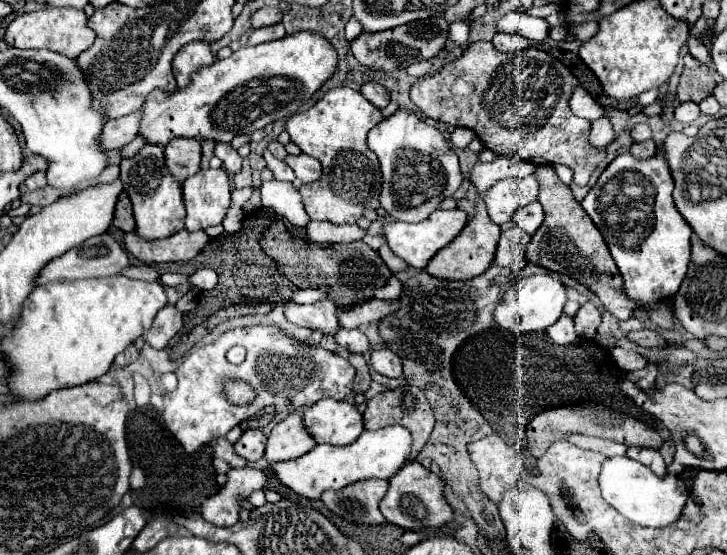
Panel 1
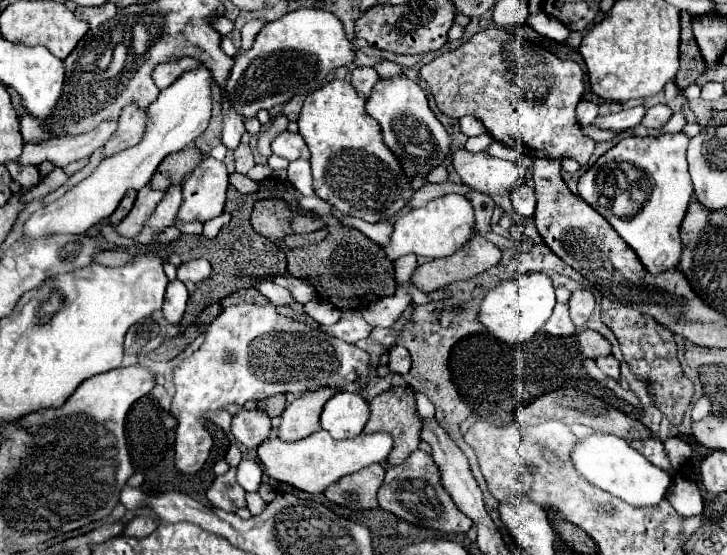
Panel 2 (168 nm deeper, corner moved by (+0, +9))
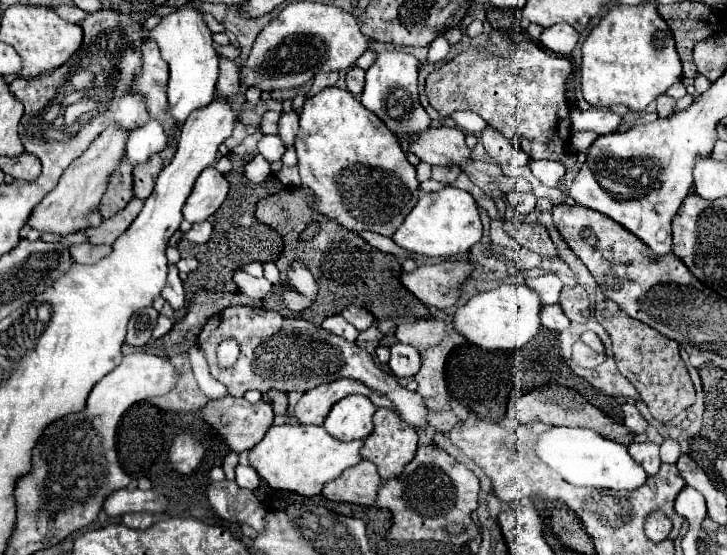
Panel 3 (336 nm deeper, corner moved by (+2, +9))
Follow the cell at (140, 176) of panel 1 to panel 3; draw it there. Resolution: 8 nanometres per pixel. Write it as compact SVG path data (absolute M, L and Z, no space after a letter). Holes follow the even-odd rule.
M132 198L132 202L124 210L120 210L116 216L112 216L110 220L102 220L102 224L96 226L96 228L88 228L88 232L86 232L88 242L92 242L92 244L112 244L134 222L134 218L142 210L142 206L144 206L144 200Z

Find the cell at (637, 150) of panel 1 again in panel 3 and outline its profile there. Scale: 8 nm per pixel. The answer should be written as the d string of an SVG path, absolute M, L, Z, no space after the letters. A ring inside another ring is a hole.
M666 94L658 96L658 100L656 100L656 114L658 114L658 118L672 116L674 114L674 108L676 108L676 100L674 98L670 98Z

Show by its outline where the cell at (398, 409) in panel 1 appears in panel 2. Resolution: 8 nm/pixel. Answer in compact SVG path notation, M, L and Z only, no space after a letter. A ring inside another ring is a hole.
M398 386L392 388L390 392L376 396L370 402L370 418L366 422L364 432L374 434L374 432L388 432L394 438L394 448L386 458L388 466L398 466L402 464L420 444L420 420L416 418L416 404L414 404L414 390L410 386Z

